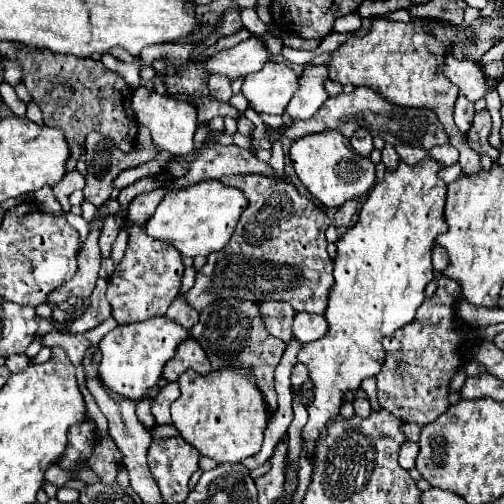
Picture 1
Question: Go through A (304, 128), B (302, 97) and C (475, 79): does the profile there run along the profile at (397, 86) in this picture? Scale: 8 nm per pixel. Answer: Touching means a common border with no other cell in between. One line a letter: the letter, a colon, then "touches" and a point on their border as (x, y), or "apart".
A: touches (407, 106)
B: touches (328, 71)
C: touches (445, 76)

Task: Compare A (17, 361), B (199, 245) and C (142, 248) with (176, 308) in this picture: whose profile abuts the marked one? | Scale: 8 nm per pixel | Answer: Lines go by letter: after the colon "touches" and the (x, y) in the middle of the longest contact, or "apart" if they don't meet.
A: apart
B: apart
C: touches (170, 304)

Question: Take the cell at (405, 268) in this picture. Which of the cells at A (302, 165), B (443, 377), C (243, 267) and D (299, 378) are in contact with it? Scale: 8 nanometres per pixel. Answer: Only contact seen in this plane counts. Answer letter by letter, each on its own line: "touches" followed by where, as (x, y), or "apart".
A: touches (371, 190)
B: touches (412, 319)
C: touches (330, 286)
D: touches (306, 368)

